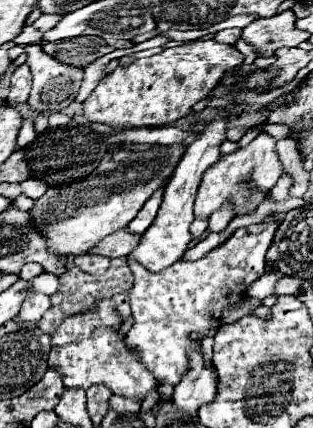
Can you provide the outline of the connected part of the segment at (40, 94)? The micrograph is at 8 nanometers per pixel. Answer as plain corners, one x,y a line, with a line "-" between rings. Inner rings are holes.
28,44
24,50
28,54
26,64
34,76
28,104
34,110
60,112
76,98
84,70
60,64
56,58
48,56
40,44

